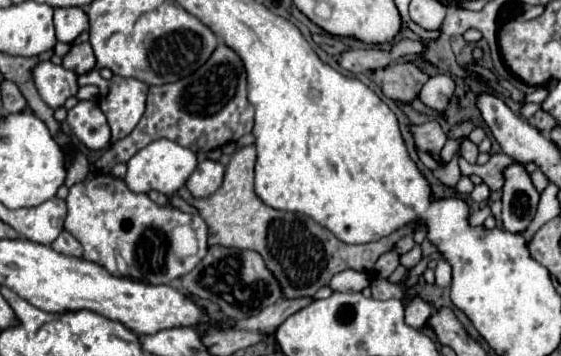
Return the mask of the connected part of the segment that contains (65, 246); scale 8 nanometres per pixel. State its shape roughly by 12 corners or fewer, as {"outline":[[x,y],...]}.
{"outline":[[67,231],[51,243],[57,253],[81,257],[81,243]]}

